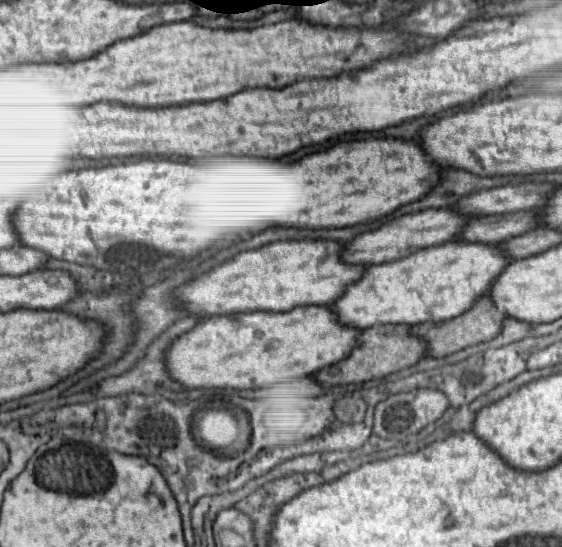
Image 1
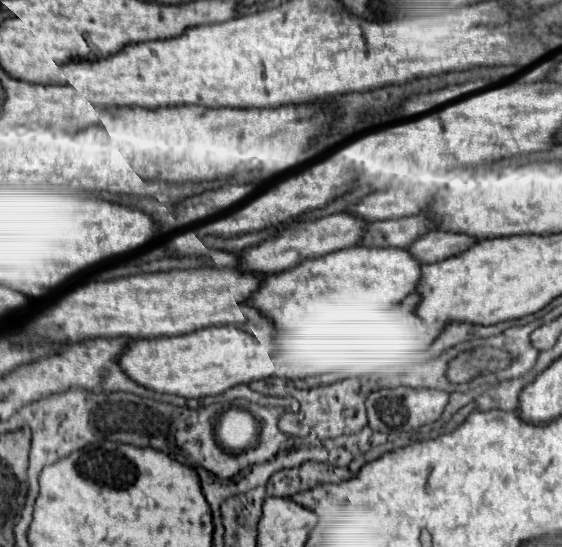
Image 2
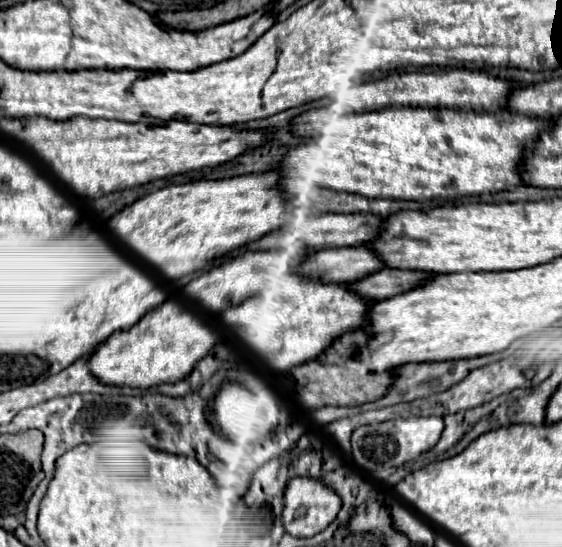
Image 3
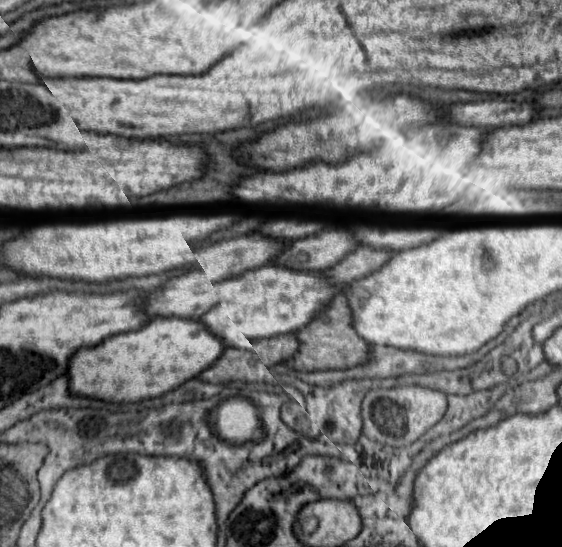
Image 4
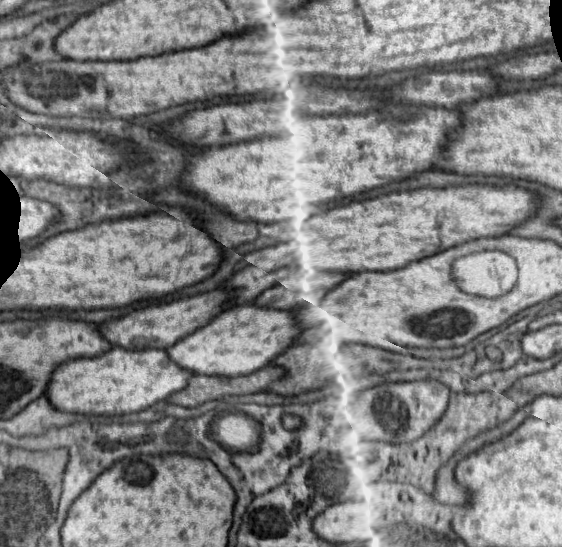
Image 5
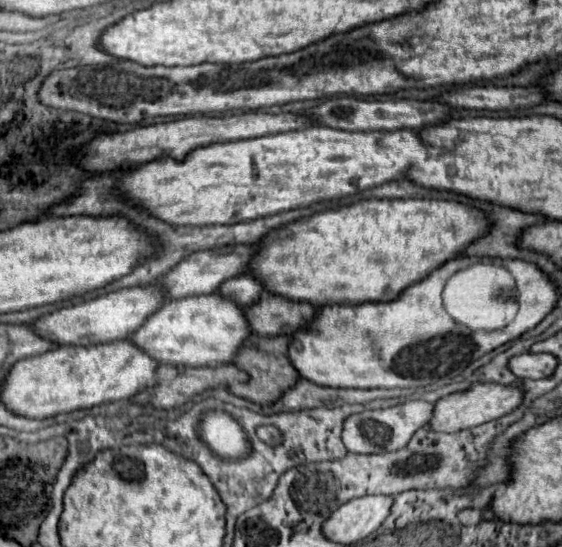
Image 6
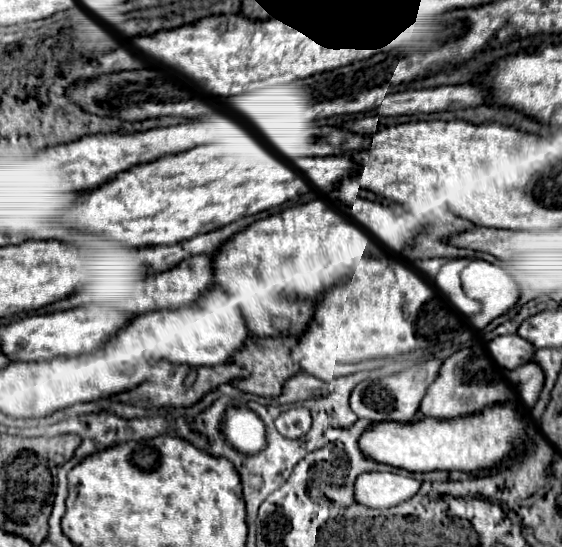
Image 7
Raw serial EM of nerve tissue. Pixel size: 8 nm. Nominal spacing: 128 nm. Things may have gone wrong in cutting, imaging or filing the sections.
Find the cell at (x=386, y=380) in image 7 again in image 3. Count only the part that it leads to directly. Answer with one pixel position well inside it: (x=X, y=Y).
(x=383, y=445)

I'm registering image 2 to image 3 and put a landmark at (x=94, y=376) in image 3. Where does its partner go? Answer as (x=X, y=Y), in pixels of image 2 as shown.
(x=98, y=373)

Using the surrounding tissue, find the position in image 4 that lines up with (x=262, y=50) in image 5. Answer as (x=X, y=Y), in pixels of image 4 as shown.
(x=274, y=71)

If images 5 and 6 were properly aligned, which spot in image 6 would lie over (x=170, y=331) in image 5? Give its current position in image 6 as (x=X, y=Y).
(x=157, y=312)

